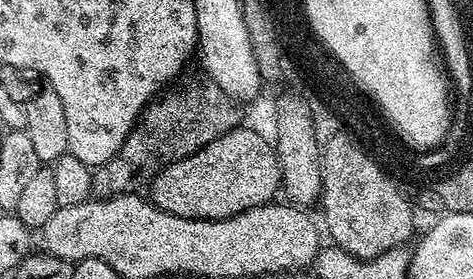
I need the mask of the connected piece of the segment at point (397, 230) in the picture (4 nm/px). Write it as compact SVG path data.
M335 134L321 146L319 167L323 181L323 218L327 221L327 230L331 233L330 241L334 245L354 257L370 259L410 243L413 228L407 206L403 206L403 198L399 198L395 190L391 190L391 182L387 182L387 178L372 166L371 154L362 145L352 141L347 134L346 136Z

